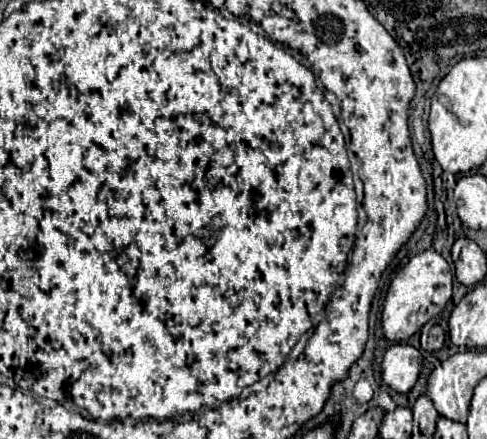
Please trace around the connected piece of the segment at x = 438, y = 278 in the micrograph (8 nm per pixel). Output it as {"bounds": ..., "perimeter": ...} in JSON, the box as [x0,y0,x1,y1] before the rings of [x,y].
{"bounds":[381,248,453,342],"perimeter":[[[433,248],[413,256],[407,262],[407,266],[393,278],[387,290],[383,316],[381,316],[381,326],[385,336],[393,342],[403,342],[409,340],[417,330],[421,330],[423,324],[427,324],[433,316],[437,316],[451,300],[451,280],[453,274],[449,264]]]}

